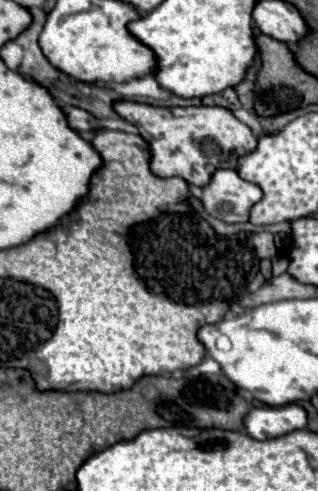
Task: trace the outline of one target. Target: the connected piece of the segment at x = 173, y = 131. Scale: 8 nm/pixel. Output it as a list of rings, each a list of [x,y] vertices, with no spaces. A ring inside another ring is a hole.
[[[114,102],[114,112],[138,128],[138,134],[150,144],[150,170],[154,176],[180,176],[188,184],[206,186],[218,168],[236,168],[236,158],[256,148],[258,138],[234,114],[220,106],[162,108],[138,102]],[[196,140],[196,142],[194,142]]]

